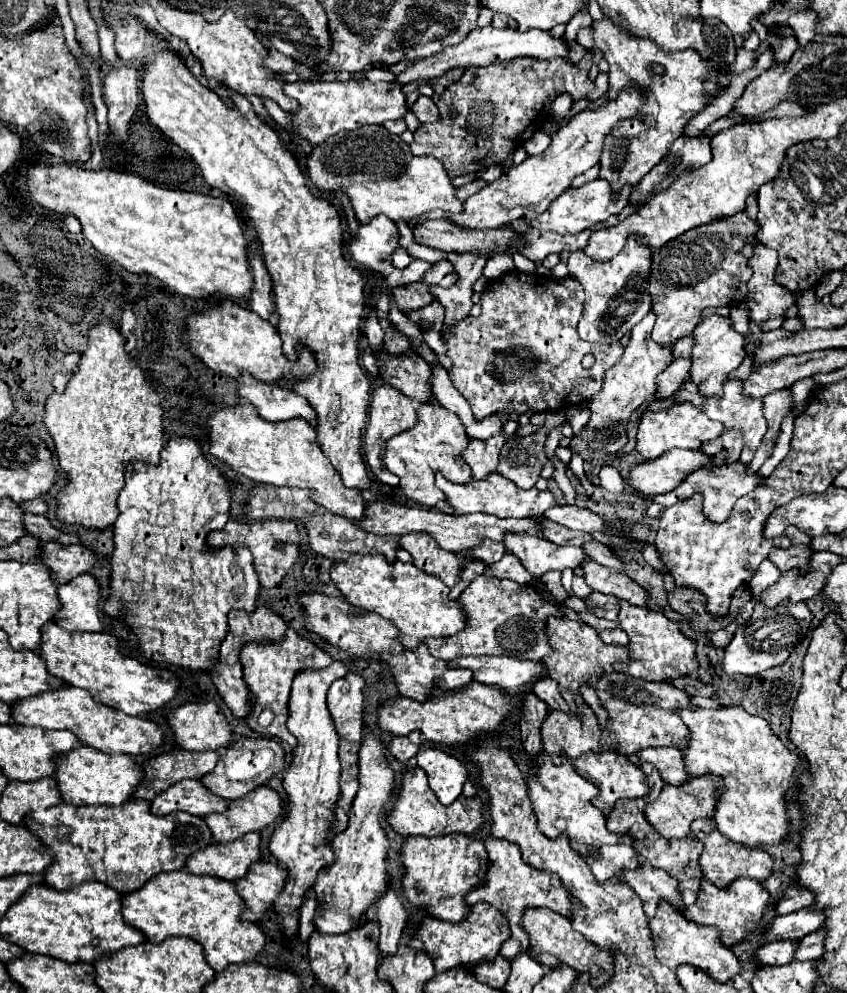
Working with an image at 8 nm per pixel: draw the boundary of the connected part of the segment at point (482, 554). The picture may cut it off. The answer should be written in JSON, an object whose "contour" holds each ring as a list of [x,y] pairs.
{"contour":[[[485,541],[483,547],[475,549],[475,557],[485,561],[487,565],[499,561],[505,555],[505,545],[503,543],[495,543],[495,541]]]}

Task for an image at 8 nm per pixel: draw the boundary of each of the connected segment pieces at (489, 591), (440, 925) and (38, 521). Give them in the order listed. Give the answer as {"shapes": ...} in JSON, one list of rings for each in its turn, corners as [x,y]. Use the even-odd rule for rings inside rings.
{"shapes":[[[[487,575],[475,577],[473,583],[463,591],[459,601],[467,615],[467,627],[461,633],[447,639],[427,639],[431,655],[447,663],[461,657],[469,657],[469,655],[511,655],[515,659],[541,661],[543,657],[551,655],[551,643],[547,643],[547,629],[545,629],[549,615],[557,615],[559,619],[565,617],[563,611],[553,601],[545,599],[535,589],[535,585],[519,585],[511,579],[497,579],[497,577],[487,577]]],[[[477,903],[471,907],[469,915],[461,923],[447,923],[447,921],[427,915],[417,929],[415,939],[411,939],[409,945],[413,949],[427,951],[435,963],[435,971],[441,973],[441,971],[447,971],[453,967],[475,965],[475,963],[495,959],[499,955],[499,947],[503,945],[503,941],[509,935],[511,935],[511,931],[509,931],[507,917],[489,903]]],[[[25,513],[23,523],[25,523],[27,533],[31,533],[33,537],[37,537],[37,539],[41,539],[41,541],[59,541],[59,543],[63,543],[63,545],[79,543],[79,535],[77,535],[77,533],[63,533],[63,531],[55,529],[45,515]]]]}

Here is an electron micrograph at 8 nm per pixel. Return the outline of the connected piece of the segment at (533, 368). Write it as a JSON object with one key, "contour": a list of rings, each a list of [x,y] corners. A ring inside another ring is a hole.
{"contour":[[[509,271],[493,281],[489,281],[481,299],[481,315],[467,317],[447,333],[443,333],[449,347],[447,357],[453,361],[449,377],[457,391],[467,399],[477,419],[493,415],[497,411],[505,413],[527,413],[527,411],[567,411],[571,405],[583,405],[591,401],[591,395],[599,393],[603,387],[605,371],[623,357],[621,343],[587,343],[579,339],[577,321],[583,313],[583,287],[577,279],[553,279],[539,273]],[[587,353],[595,355],[595,365],[583,369],[581,361]]]}

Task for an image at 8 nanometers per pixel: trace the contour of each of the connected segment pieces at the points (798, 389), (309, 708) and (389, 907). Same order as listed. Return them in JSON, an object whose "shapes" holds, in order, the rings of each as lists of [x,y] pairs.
{"shapes":[[[[807,377],[795,382],[791,386],[791,392],[793,397],[794,405],[800,405],[801,403],[805,402],[807,397],[810,396],[813,389],[815,388],[815,382],[811,377]]],[[[333,661],[329,667],[321,671],[301,671],[293,679],[291,699],[289,699],[289,719],[287,727],[297,737],[297,747],[293,753],[293,763],[289,765],[283,787],[289,795],[289,813],[281,821],[281,825],[275,829],[269,849],[271,853],[285,863],[289,871],[289,879],[285,883],[285,889],[275,899],[275,911],[279,913],[279,923],[283,927],[283,933],[287,937],[295,935],[299,929],[299,907],[303,903],[305,891],[315,883],[315,877],[319,869],[327,867],[335,853],[331,851],[329,837],[333,837],[333,825],[337,823],[335,809],[339,799],[339,775],[341,765],[337,757],[339,749],[339,737],[335,731],[335,723],[331,719],[331,713],[327,709],[325,697],[329,685],[347,675],[347,667],[341,661]]],[[[387,887],[379,899],[367,909],[365,913],[367,919],[377,919],[381,925],[381,935],[379,935],[379,951],[383,955],[393,955],[403,927],[407,925],[407,909],[403,901],[399,899],[397,891],[393,887]]]]}

